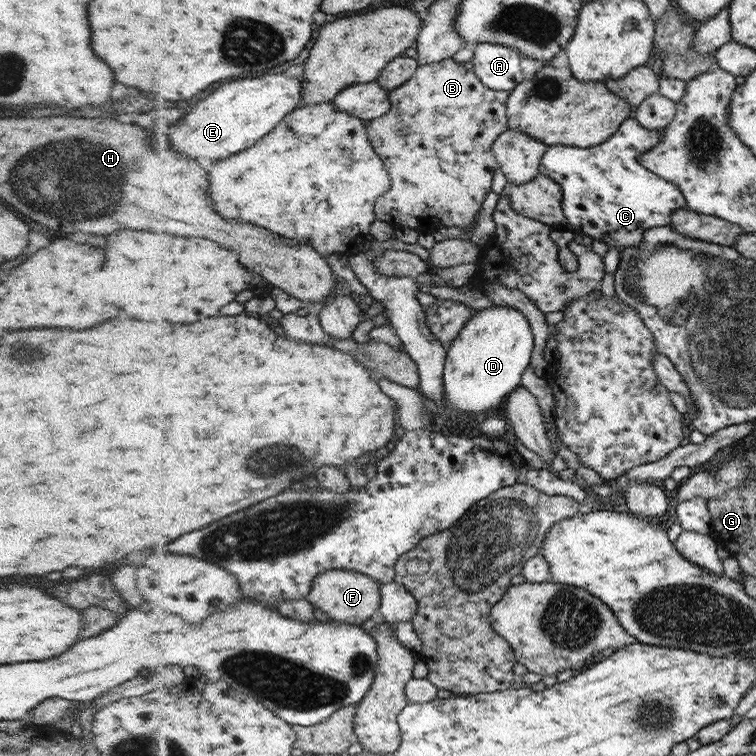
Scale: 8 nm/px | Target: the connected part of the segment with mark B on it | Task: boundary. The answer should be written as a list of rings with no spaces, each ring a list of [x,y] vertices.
[[[453,58],[418,66],[404,85],[390,93],[390,112],[368,124],[371,140],[392,174],[392,189],[376,201],[377,221],[415,230],[472,225],[492,186],[492,176],[498,170],[492,148],[500,134],[508,129],[509,96],[509,91],[484,86],[472,69],[466,70]]]

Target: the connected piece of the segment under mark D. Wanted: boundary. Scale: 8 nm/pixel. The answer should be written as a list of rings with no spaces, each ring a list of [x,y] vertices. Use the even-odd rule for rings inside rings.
[[[491,306],[481,309],[468,320],[459,336],[450,342],[444,365],[444,400],[452,410],[452,426],[472,431],[472,422],[479,420],[490,410],[498,408],[508,394],[522,382],[524,372],[530,366],[534,337],[526,314],[510,306]]]

